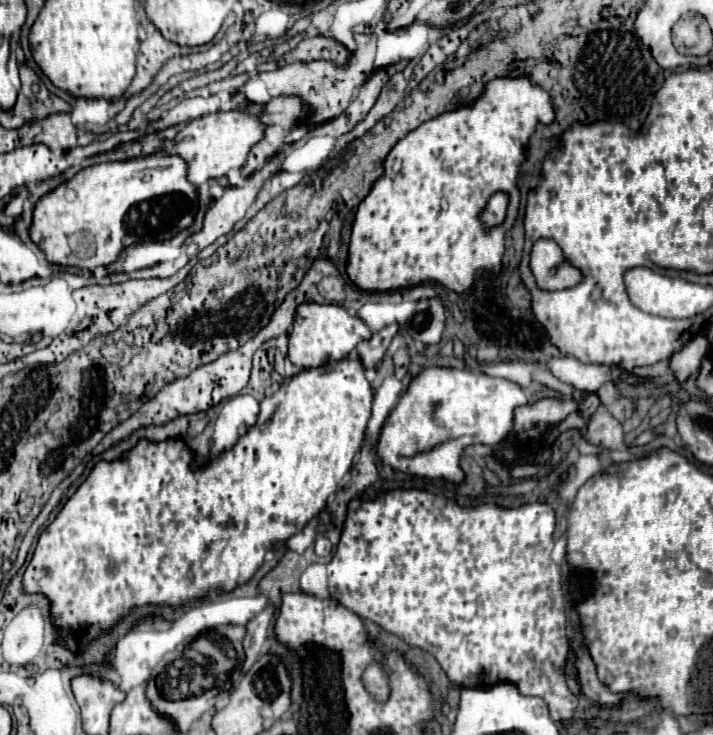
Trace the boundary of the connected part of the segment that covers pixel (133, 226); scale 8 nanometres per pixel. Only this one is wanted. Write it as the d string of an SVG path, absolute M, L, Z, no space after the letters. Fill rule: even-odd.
M150 154L124 162L104 162L80 170L74 178L42 196L34 208L30 238L44 252L50 264L94 270L112 264L120 250L136 242L162 242L188 228L198 210L198 192L186 180L186 164L180 156Z

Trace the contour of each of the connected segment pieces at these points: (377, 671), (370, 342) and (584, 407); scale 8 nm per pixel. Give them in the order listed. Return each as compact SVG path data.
M372 664L366 668L364 676L362 676L366 688L370 690L370 694L376 698L376 700L386 700L388 696L388 680L382 672L382 668L378 664Z
M390 324L386 328L382 328L380 332L372 334L372 338L362 340L358 344L358 354L360 354L360 360L364 360L364 368L372 368L384 358L384 352L388 350L388 346L398 330L400 330L400 324Z
M590 394L586 400L582 400L582 404L580 404L578 412L580 412L584 418L590 418L590 416L596 412L596 408L598 408L598 406L600 406L598 396L596 396L596 394Z

